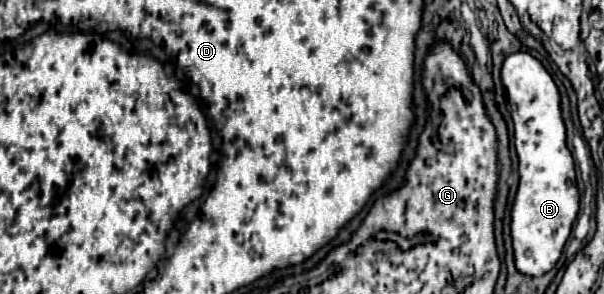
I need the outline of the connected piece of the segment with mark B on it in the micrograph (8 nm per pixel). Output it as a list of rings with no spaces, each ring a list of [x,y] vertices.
[[[512,53],[506,57],[502,65],[502,85],[508,91],[508,99],[516,103],[516,109],[510,111],[514,123],[514,145],[520,159],[520,185],[512,207],[512,245],[514,245],[514,259],[516,269],[524,275],[544,275],[548,273],[562,255],[564,243],[570,235],[572,223],[578,215],[580,207],[580,191],[576,187],[576,169],[574,159],[566,143],[566,127],[562,119],[560,107],[560,93],[550,77],[550,73],[542,67],[538,59],[528,53]]]

